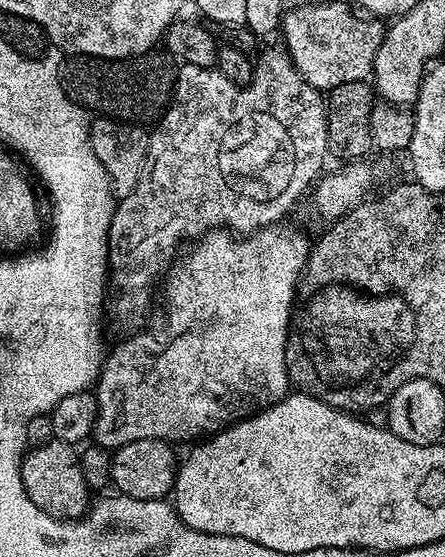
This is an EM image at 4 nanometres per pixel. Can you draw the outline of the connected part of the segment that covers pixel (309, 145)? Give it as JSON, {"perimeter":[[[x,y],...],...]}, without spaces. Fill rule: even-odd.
{"perimeter":[[[278,47],[279,49],[267,49],[263,54],[260,55],[259,61],[257,57],[257,64],[253,69],[253,76],[250,83],[242,87],[234,85],[229,79],[223,81],[223,89],[227,89],[227,93],[223,93],[223,97],[227,97],[227,101],[223,101],[223,105],[231,105],[231,109],[207,109],[207,81],[211,81],[211,77],[215,77],[215,74],[219,71],[218,68],[212,67],[206,69],[205,67],[193,67],[192,65],[180,64],[178,66],[177,72],[175,74],[175,82],[179,85],[178,100],[175,101],[174,109],[171,109],[170,116],[167,120],[163,121],[162,128],[159,128],[158,134],[153,135],[147,142],[147,154],[143,160],[143,166],[139,172],[139,178],[137,183],[133,187],[133,191],[128,197],[122,198],[116,204],[115,214],[113,219],[109,223],[109,235],[107,236],[107,272],[109,274],[109,309],[116,313],[119,317],[135,317],[138,313],[143,313],[151,305],[151,292],[156,292],[157,286],[160,284],[161,278],[166,274],[167,270],[171,267],[171,262],[176,260],[177,254],[180,252],[179,244],[182,241],[190,242],[192,239],[198,239],[203,236],[203,234],[210,231],[210,229],[221,229],[224,228],[228,231],[234,231],[239,235],[246,235],[248,233],[254,233],[256,229],[266,229],[268,225],[273,225],[282,222],[282,217],[290,211],[295,205],[295,200],[302,195],[303,192],[306,194],[308,190],[312,188],[313,182],[324,172],[325,166],[323,166],[323,160],[328,160],[329,154],[327,152],[327,129],[326,129],[326,119],[327,119],[327,102],[325,100],[324,94],[320,90],[315,89],[310,85],[309,82],[301,76],[297,71],[297,67],[291,61],[291,57],[288,55],[286,48]]]}

